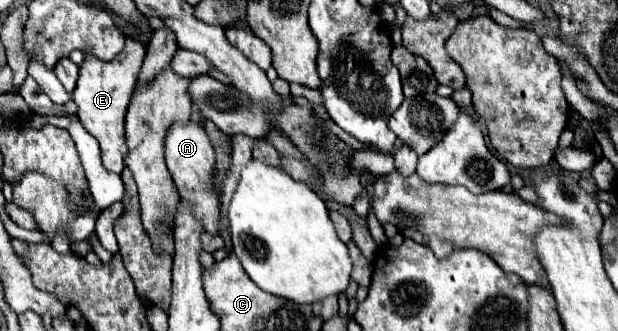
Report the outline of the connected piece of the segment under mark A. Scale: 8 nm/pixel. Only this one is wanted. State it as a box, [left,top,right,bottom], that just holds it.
[164,120,220,234]

